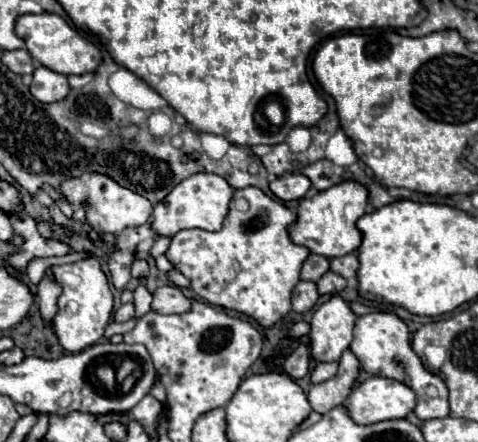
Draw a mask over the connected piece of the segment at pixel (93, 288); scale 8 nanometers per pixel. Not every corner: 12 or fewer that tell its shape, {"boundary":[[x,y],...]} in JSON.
{"boundary":[[100,262],[50,266],[52,332],[66,352],[104,336],[112,292]]}

